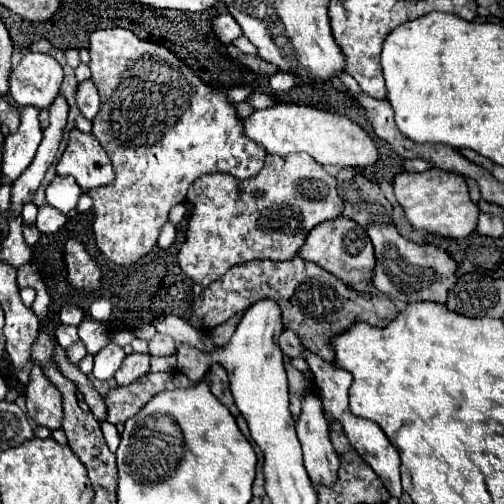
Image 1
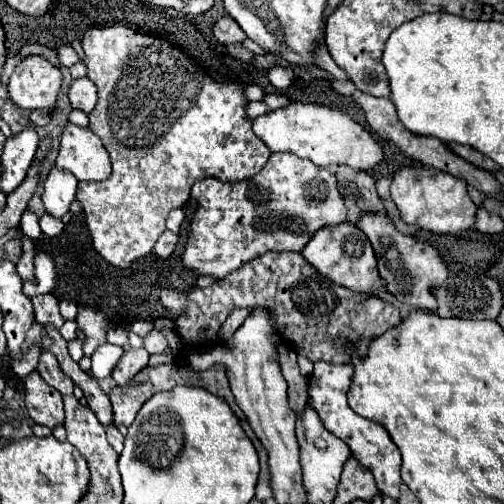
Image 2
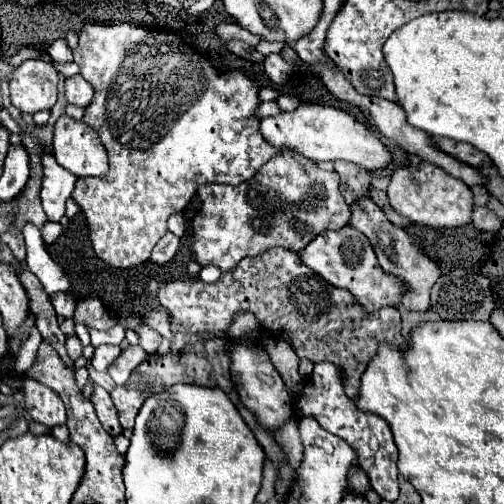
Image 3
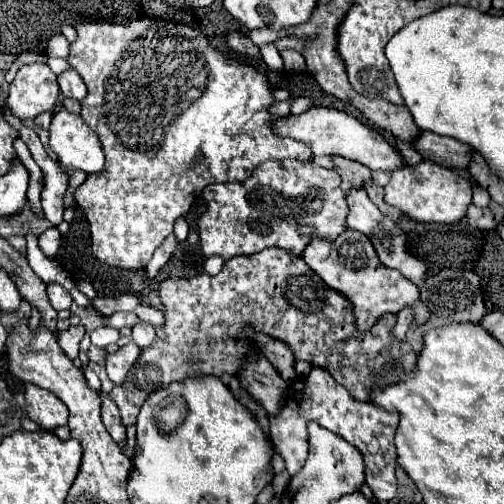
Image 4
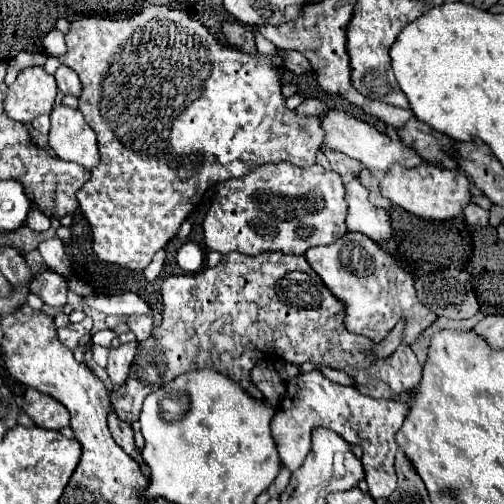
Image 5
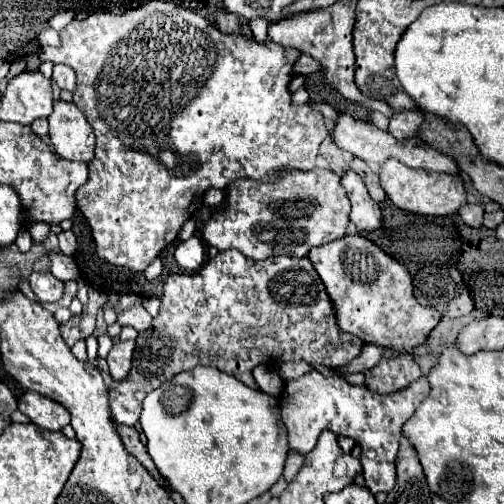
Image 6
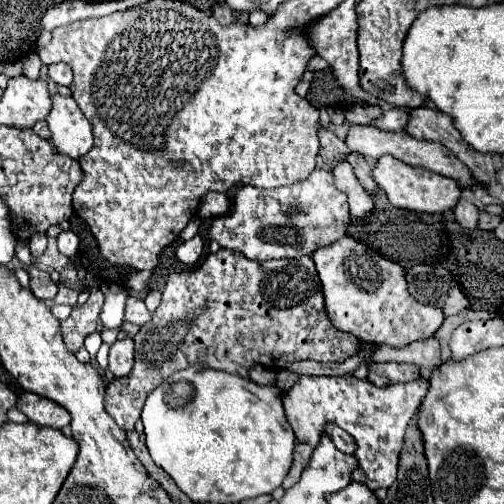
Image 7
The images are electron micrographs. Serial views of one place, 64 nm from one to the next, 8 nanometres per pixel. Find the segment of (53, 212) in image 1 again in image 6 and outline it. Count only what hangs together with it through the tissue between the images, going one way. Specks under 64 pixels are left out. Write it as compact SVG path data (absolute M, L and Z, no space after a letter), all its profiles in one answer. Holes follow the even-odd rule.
M48 252L48 260L50 260L50 272L60 278L60 280L76 280L78 278L78 268L72 256L64 256L62 252Z

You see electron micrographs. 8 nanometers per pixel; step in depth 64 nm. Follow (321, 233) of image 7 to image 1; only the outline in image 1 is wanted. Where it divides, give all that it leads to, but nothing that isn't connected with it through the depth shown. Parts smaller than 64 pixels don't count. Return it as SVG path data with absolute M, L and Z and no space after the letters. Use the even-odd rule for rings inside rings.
M268 154L262 170L246 180L230 174L200 176L190 186L186 200L192 204L192 216L178 262L182 272L204 288L238 262L256 258L292 260L316 224L342 212L336 178L306 154L286 158Z

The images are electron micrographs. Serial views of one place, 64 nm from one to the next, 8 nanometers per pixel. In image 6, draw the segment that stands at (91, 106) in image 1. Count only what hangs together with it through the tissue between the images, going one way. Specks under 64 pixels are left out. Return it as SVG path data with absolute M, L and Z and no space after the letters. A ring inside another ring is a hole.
M56 64L54 66L54 74L52 74L52 80L62 88L62 90L70 90L74 92L76 90L76 72L64 64Z

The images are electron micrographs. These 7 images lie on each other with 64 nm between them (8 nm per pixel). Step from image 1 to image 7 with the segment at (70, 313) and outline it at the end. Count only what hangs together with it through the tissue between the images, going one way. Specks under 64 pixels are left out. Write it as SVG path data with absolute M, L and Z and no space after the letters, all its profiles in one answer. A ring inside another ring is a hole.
M30 268L30 290L36 298L40 300L52 300L58 294L58 284L50 278L48 272L38 270L38 268Z

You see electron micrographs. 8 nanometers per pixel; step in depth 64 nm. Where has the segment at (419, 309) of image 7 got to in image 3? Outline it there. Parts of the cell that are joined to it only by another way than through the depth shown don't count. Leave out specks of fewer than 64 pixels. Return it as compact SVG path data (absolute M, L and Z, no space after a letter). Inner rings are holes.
M346 224L340 230L326 230L326 232L318 234L304 248L300 258L308 268L318 272L332 286L352 292L366 306L368 312L374 312L382 306L396 306L404 292L404 286L398 284L398 280L394 276L388 276L386 272L382 272L368 238L362 232L358 232L356 228L350 228L350 224Z

